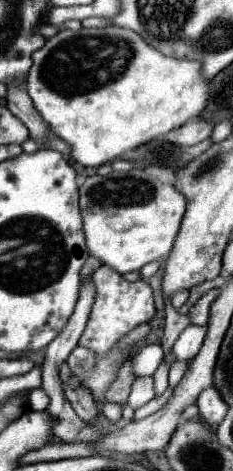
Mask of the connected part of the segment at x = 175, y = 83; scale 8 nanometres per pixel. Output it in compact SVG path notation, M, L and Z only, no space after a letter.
M119 26L81 28L79 32L65 28L59 34L55 34L53 38L49 38L45 42L45 46L33 54L33 66L31 66L29 76L27 76L27 92L35 100L35 108L45 118L45 122L51 126L53 134L57 134L61 140L65 140L71 146L71 158L75 162L83 164L83 166L101 166L101 164L113 162L113 158L117 158L119 154L123 154L127 150L133 150L139 144L145 144L153 138L165 136L169 130L175 130L177 126L183 126L187 120L197 118L209 102L209 82L205 82L205 78L201 74L201 62L193 62L193 60L187 60L187 58L165 56L159 50L153 50L153 46L145 44L139 34L133 34L133 30L125 30L125 28L119 28Z

